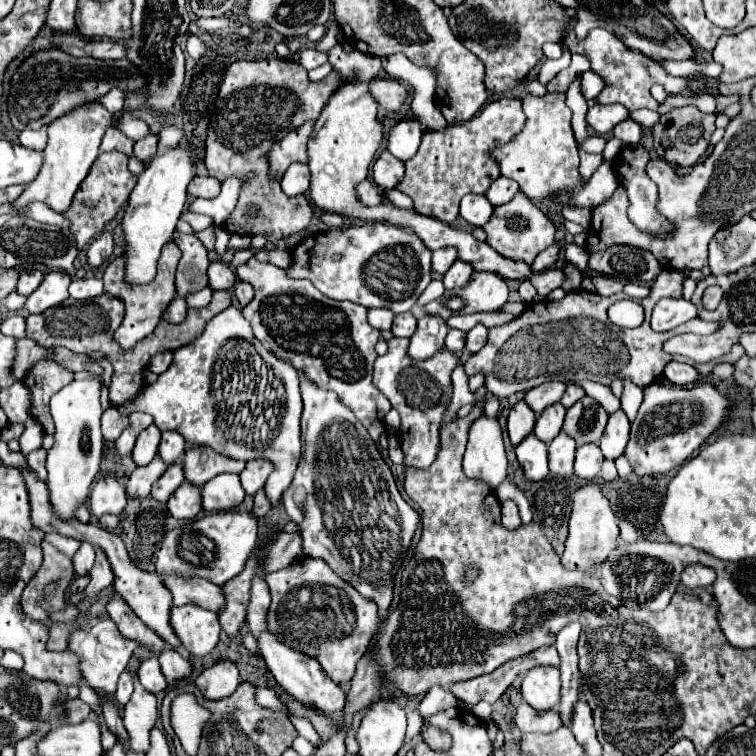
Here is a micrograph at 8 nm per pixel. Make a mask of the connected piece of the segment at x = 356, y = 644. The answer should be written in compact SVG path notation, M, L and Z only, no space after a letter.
M310 556L298 558L288 568L268 574L266 582L268 582L270 594L272 594L272 604L270 604L270 612L268 612L268 630L272 634L276 634L276 638L282 640L286 646L316 658L320 662L320 666L324 668L324 672L336 684L350 682L354 676L354 670L356 670L356 662L368 650L368 644L380 624L376 602L360 596L346 580L342 580L336 572L332 572L332 568L328 564L324 564L322 558L310 558Z

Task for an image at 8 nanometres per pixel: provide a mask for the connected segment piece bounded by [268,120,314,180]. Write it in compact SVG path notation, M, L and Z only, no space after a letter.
M304 122L300 128L288 132L282 140L278 140L270 150L268 150L268 164L270 164L270 176L274 180L280 180L282 174L288 170L290 164L294 162L308 162L306 156L306 142L308 136L314 128L314 122Z

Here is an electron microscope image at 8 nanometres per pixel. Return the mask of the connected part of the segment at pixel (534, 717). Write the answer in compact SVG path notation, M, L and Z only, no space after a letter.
M520 704L514 716L514 724L518 726L518 730L522 734L528 732L538 732L538 734L548 734L554 732L562 726L560 716L556 710L548 710L548 712L536 712L534 708L530 708L528 704Z

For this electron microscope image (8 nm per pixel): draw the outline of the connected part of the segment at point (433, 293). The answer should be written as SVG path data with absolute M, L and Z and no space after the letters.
M438 278L432 280L426 290L422 292L422 296L420 296L420 300L418 300L418 306L424 306L424 304L442 297L444 291L445 287L442 280L438 280Z

